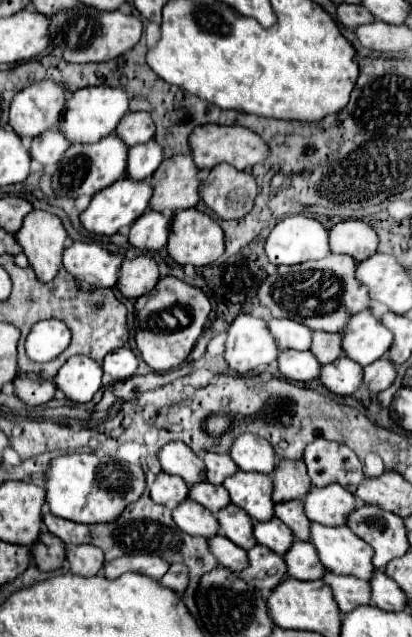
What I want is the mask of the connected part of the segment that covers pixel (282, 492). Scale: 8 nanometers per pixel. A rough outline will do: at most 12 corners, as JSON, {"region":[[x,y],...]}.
{"region":[[279,459],[273,501],[303,497],[311,487],[303,459]]}

